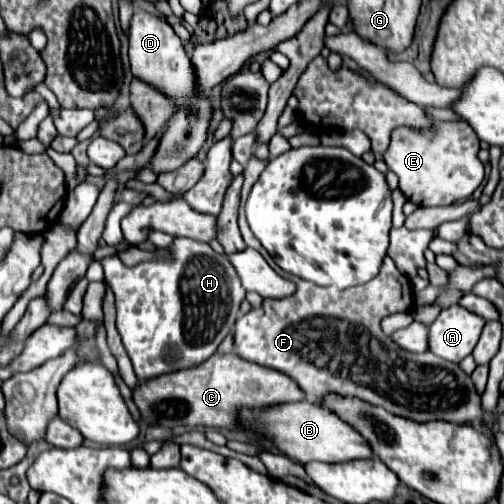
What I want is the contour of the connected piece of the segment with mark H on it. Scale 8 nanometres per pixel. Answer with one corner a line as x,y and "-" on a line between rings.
176,238
170,252
170,262
150,260
134,268
126,268
118,256
100,260
116,296
116,328
138,380
208,360
232,330
246,294
228,256
214,252
210,244

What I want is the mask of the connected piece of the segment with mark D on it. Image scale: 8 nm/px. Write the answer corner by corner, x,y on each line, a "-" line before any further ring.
134,12
128,40
130,40
128,56
130,56
132,76
154,86
166,98
176,102
176,110
174,110
172,118
166,122
166,128
158,140
158,148
156,148
154,156
150,158
154,174
174,172
174,170
182,168
188,160
192,160
204,146
204,142
208,138
208,126
212,120
212,112
214,112
212,102
206,98
206,94
198,92
194,64
192,64
190,56
186,54
182,40
176,36
176,32
172,30
170,24
160,22
150,12

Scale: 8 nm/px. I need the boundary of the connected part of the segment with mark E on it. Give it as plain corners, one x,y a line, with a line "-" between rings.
432,120
432,126
424,128
424,130
394,128
392,136
390,136
390,146
384,152
384,162
400,178
400,190
412,204
416,204
416,206
450,206
454,202
470,198
472,192
484,180
484,164
478,158
478,150
480,150
480,140
472,132
470,124
466,124
464,120
452,120
452,122

